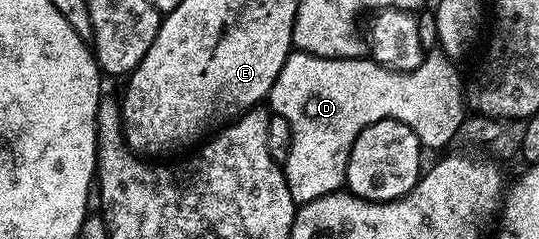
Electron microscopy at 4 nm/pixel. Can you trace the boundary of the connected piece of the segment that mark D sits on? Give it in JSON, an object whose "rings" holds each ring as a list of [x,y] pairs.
{"rings":[[[438,49],[431,50],[423,58],[422,64],[411,71],[391,71],[390,68],[382,66],[381,63],[369,57],[360,59],[325,59],[324,57],[316,57],[314,54],[308,54],[306,51],[293,50],[286,58],[284,68],[280,71],[280,76],[273,82],[272,89],[267,95],[267,100],[273,114],[284,117],[288,121],[289,128],[292,129],[292,145],[289,147],[289,155],[286,158],[284,170],[286,173],[286,184],[292,193],[295,204],[301,205],[308,201],[316,201],[316,197],[324,197],[333,191],[343,190],[346,182],[346,170],[348,169],[348,157],[352,153],[352,145],[356,141],[356,137],[360,137],[362,130],[376,121],[395,119],[404,125],[408,125],[408,129],[412,129],[412,133],[416,133],[418,142],[426,149],[430,149],[430,147],[446,147],[450,142],[453,144],[457,140],[460,125],[468,117],[468,108],[464,98],[464,83],[461,78],[458,80],[458,75],[454,72],[453,65],[455,64],[452,62],[452,59]]]}

